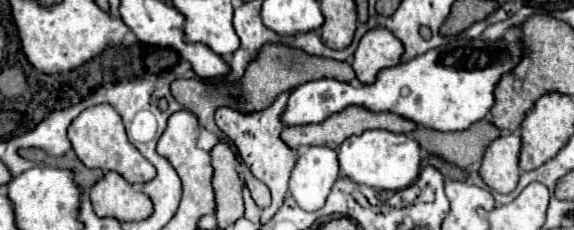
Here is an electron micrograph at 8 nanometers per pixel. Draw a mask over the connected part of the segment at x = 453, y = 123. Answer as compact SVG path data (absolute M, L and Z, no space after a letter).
M508 31L496 41L454 39L448 45L430 49L406 63L382 69L376 81L370 85L338 83L336 79L304 83L290 93L280 121L286 127L310 125L320 123L332 113L344 111L350 105L360 105L368 111L396 113L434 131L464 131L488 115L494 103L494 87L498 79L506 71L512 71L514 63L522 59L524 49L518 47L516 37L516 31Z

